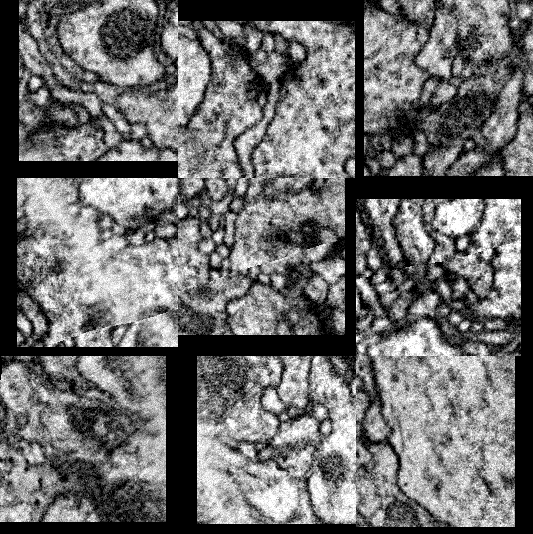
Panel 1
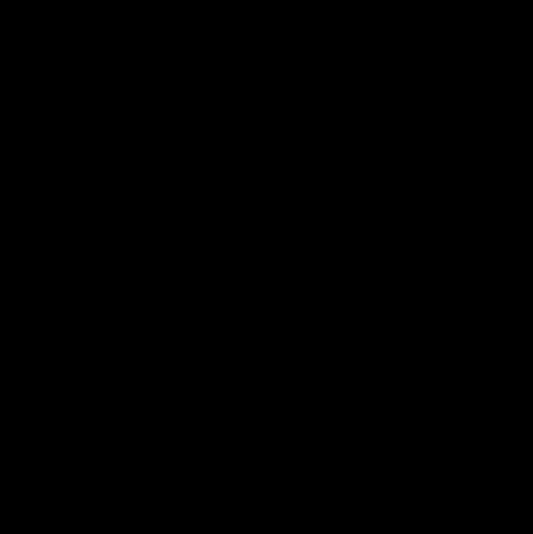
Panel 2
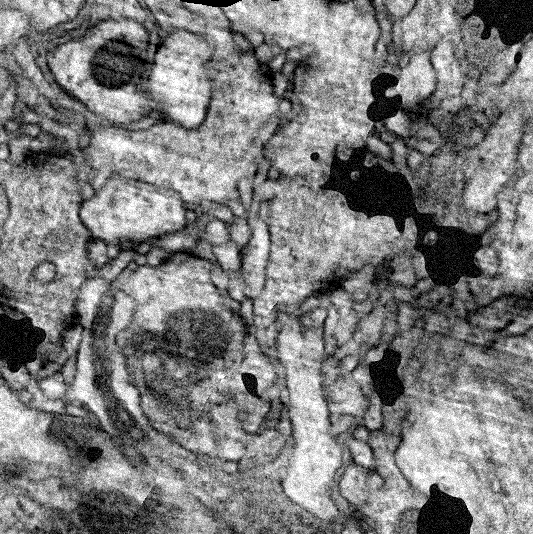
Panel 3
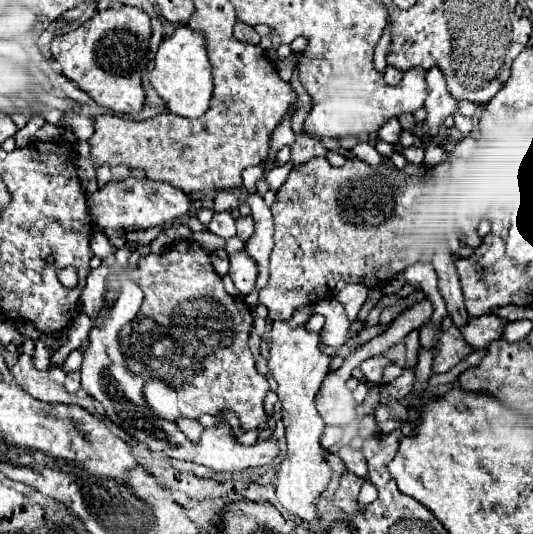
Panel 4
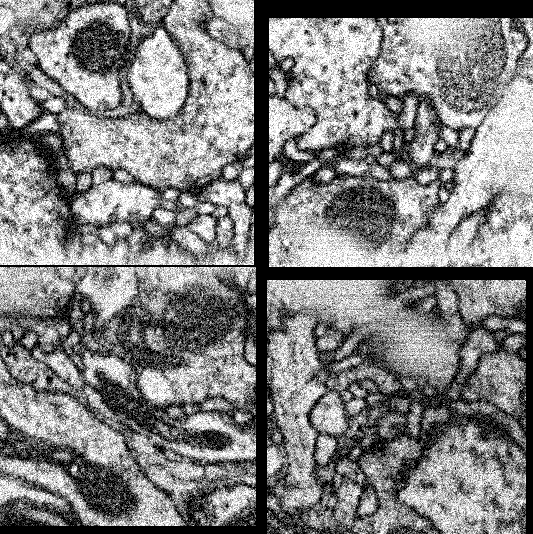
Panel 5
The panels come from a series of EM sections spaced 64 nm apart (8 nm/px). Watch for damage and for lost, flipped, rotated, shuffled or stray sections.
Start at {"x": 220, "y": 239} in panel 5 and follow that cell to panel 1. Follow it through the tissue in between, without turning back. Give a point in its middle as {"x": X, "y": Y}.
{"x": 216, "y": 186}

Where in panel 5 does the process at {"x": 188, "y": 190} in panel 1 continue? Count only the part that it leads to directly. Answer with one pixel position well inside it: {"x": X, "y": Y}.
{"x": 204, "y": 226}

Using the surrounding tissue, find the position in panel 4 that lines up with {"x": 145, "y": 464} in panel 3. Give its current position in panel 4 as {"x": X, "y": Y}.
{"x": 151, "y": 454}

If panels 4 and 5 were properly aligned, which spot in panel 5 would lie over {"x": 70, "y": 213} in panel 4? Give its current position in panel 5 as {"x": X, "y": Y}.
{"x": 50, "y": 211}

